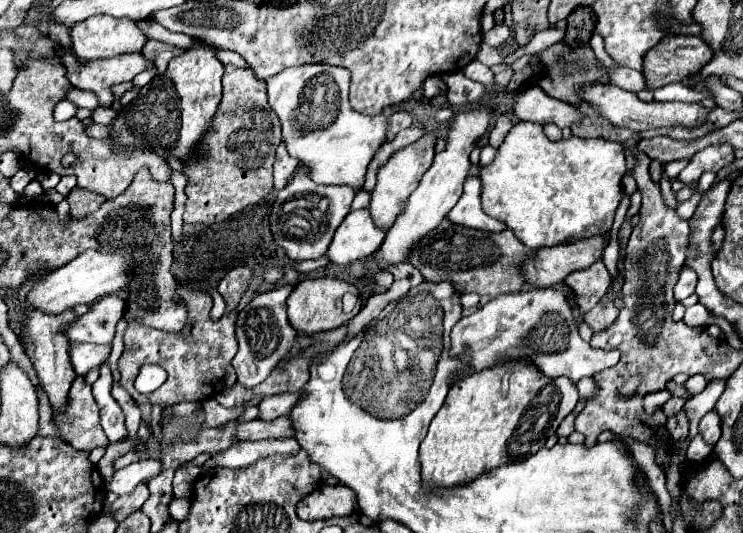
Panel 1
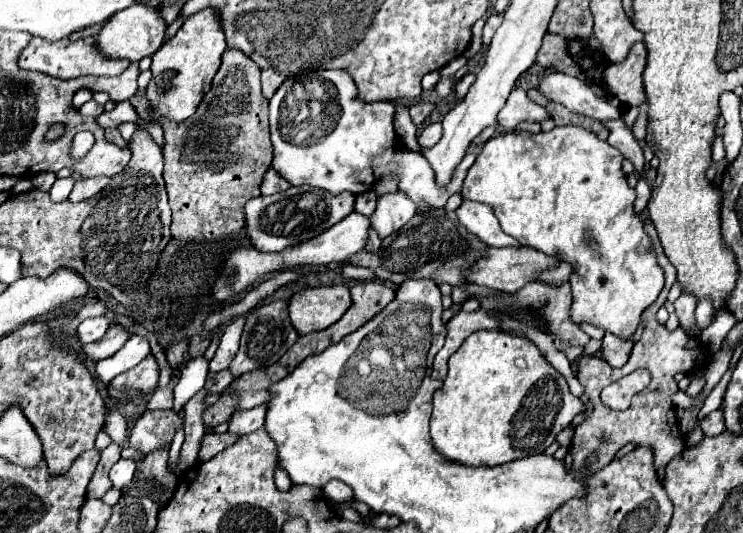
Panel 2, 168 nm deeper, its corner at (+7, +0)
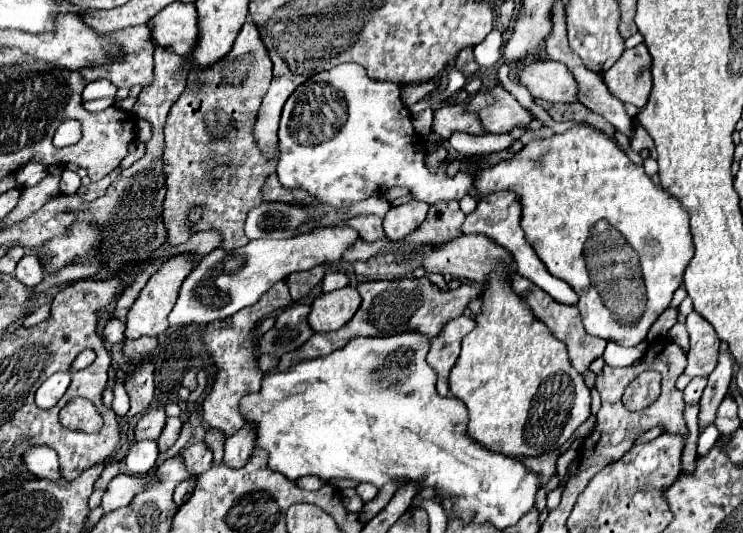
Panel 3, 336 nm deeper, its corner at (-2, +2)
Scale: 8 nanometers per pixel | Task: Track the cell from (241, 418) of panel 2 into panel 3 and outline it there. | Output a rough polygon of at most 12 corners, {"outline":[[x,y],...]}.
{"outline":[[252,426],[226,438],[224,464],[246,466],[254,450]]}

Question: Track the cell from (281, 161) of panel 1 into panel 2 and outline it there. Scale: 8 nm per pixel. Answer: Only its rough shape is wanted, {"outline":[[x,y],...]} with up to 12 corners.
{"outline":[[275,168],[263,176],[261,194],[277,194],[291,184],[283,180]]}

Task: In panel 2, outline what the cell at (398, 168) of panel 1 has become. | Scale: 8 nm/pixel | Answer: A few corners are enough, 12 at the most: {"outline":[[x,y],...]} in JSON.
{"outline":[[395,190],[377,196],[369,216],[379,238],[415,216],[415,202]]}

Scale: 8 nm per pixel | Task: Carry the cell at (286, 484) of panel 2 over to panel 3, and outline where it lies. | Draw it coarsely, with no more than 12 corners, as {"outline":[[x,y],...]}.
{"outline":[[317,476],[299,478],[296,486],[316,491],[326,482]]}

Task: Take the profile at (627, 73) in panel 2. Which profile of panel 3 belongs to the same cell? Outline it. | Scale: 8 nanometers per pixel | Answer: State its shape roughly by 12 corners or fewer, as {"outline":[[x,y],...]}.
{"outline":[[624,50],[604,72],[610,94],[638,108],[652,88],[650,52]]}

